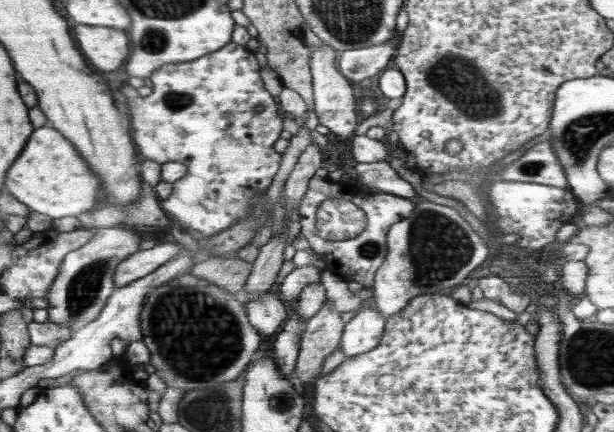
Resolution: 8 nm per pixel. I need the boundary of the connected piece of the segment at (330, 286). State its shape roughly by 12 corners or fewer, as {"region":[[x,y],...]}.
{"region":[[322,270],[325,303],[340,316],[374,297],[373,287],[352,293],[338,274]]}

